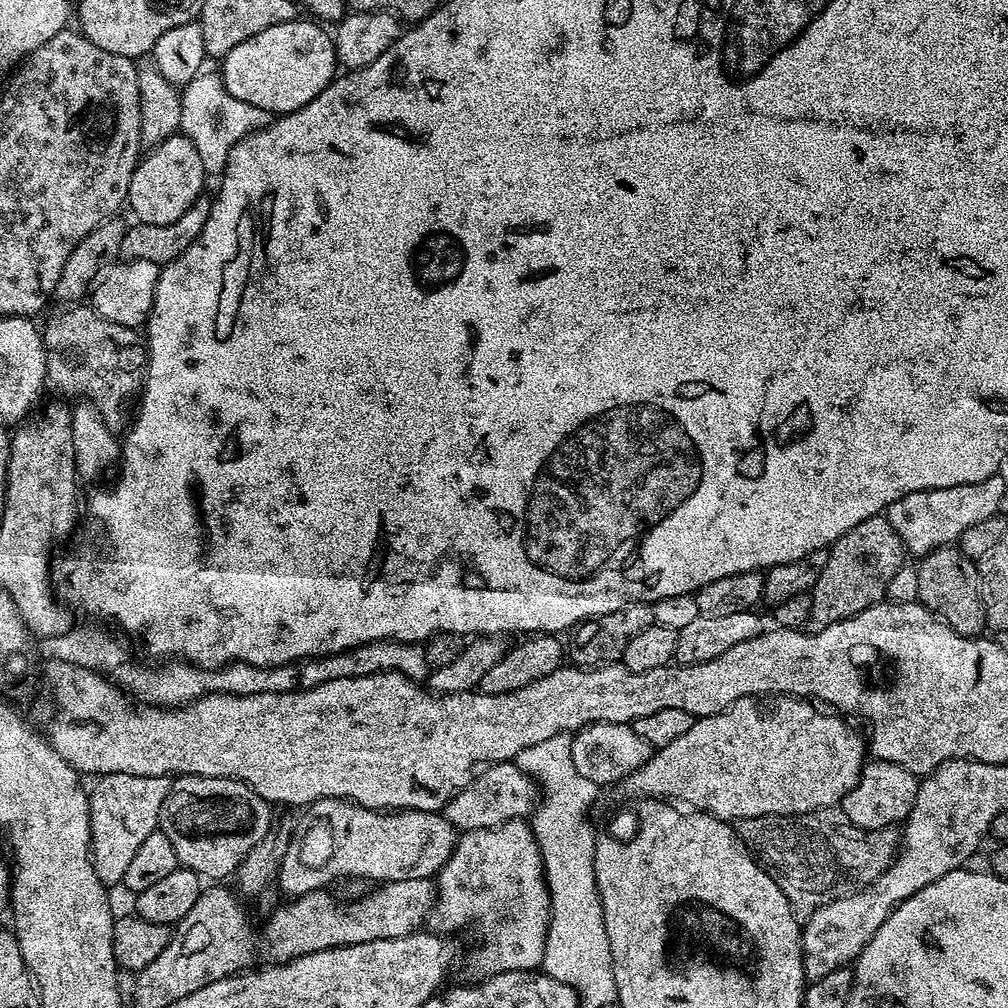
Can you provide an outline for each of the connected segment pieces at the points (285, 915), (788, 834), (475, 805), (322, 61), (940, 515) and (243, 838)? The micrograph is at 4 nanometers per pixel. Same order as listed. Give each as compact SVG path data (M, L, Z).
M410 878L383 883L369 900L339 908L328 901L327 891L317 890L297 896L288 905L276 907L267 917L268 952L275 963L289 960L327 948L341 948L347 944L374 942L386 938L409 936L429 919L434 903L434 884L431 879Z
M843 807L819 808L805 816L759 816L739 821L740 839L786 894L793 912L807 918L824 904L873 884L898 851L895 827L866 830L846 818Z
M515 762L493 764L481 772L484 773L481 776L479 773L478 778L473 779L472 783L463 788L454 799L449 800L448 805L442 810L442 815L453 826L476 826L483 821L480 820L483 816L488 819L485 821L492 824L505 824L508 820L527 817L537 807L538 785Z
M297 18L270 26L254 38L234 46L230 54L222 57L224 69L218 75L224 81L226 90L250 106L258 106L273 114L287 114L306 106L338 75L336 42L327 27L321 26L315 19Z
M997 474L982 482L970 482L966 486L946 486L945 488L923 488L914 494L898 498L886 513L890 526L902 538L905 549L916 558L923 558L936 548L943 548L959 541L966 526L982 522L1000 511L1002 494L1006 491L1003 475Z
M178 776L160 807L158 828L170 838L179 867L188 868L205 881L220 882L223 876L231 877L244 855L262 842L273 819L268 801L241 780Z

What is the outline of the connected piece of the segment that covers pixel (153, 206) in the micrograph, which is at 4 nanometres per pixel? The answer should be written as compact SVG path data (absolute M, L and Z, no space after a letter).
M182 134L166 138L161 144L153 144L141 155L128 187L127 207L132 207L135 219L141 224L166 226L178 222L196 200L201 199L206 181L202 158L194 150L194 142Z

